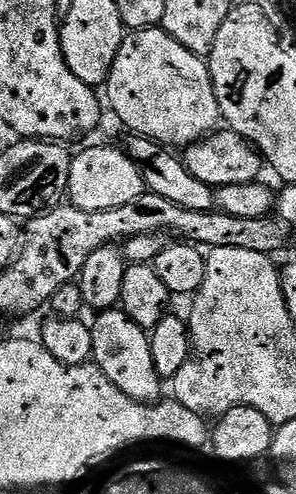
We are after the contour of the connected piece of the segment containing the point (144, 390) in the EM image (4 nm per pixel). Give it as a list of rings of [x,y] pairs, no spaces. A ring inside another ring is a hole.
[[[119,308],[99,311],[93,318],[96,319],[90,322],[92,362],[108,377],[110,384],[114,384],[114,388],[122,388],[122,392],[126,392],[126,396],[135,402],[155,403],[161,397],[162,379],[154,368],[154,356],[150,356],[152,339],[149,331],[134,324],[134,320],[130,320],[130,316],[126,316]]]

